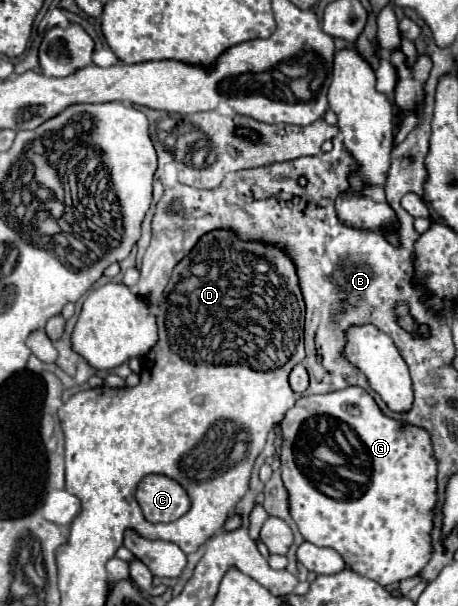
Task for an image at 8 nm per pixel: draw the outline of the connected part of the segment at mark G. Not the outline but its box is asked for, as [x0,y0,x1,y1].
[280,386,438,586]

